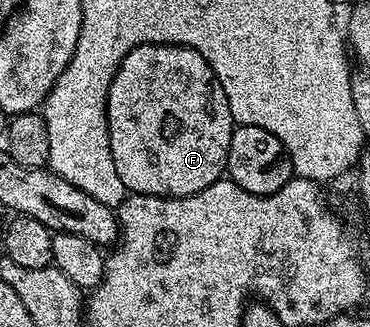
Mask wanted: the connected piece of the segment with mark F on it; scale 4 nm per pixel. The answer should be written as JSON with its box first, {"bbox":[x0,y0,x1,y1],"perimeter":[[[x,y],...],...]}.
{"bbox":[106,44,236,200],"perimeter":[[[144,44],[132,48],[132,52],[128,52],[128,56],[124,56],[124,60],[112,80],[112,88],[108,92],[108,100],[106,101],[106,119],[110,133],[112,160],[116,164],[116,172],[120,172],[120,180],[124,180],[127,191],[135,194],[156,194],[167,200],[187,198],[204,188],[208,188],[213,182],[223,177],[228,160],[228,144],[232,144],[236,123],[228,108],[228,96],[224,96],[224,88],[220,84],[216,72],[212,72],[208,60],[204,60],[204,56],[200,56],[200,52],[196,52],[192,48],[187,46],[157,46],[156,44]]]}

